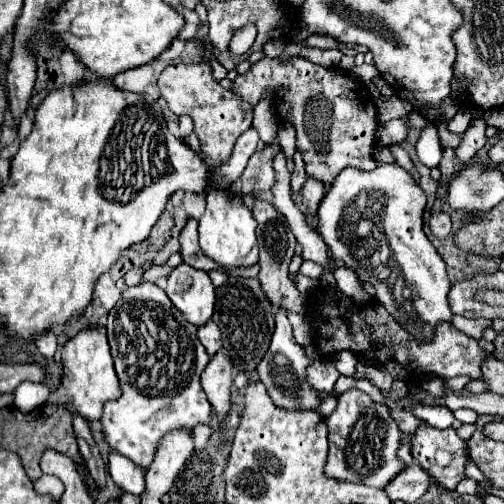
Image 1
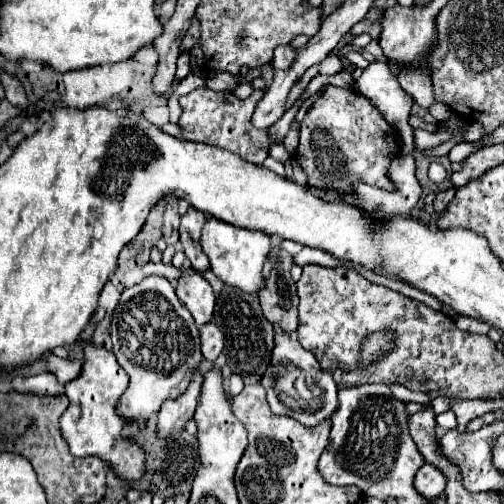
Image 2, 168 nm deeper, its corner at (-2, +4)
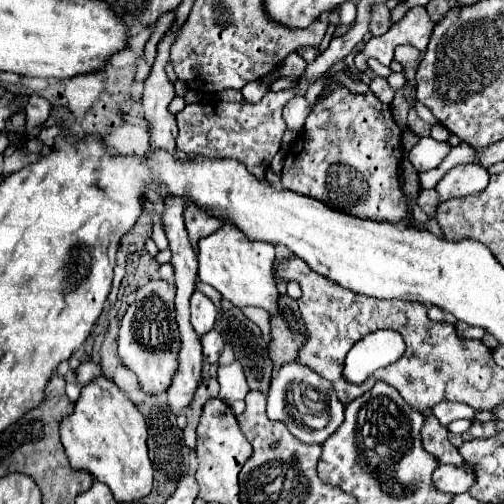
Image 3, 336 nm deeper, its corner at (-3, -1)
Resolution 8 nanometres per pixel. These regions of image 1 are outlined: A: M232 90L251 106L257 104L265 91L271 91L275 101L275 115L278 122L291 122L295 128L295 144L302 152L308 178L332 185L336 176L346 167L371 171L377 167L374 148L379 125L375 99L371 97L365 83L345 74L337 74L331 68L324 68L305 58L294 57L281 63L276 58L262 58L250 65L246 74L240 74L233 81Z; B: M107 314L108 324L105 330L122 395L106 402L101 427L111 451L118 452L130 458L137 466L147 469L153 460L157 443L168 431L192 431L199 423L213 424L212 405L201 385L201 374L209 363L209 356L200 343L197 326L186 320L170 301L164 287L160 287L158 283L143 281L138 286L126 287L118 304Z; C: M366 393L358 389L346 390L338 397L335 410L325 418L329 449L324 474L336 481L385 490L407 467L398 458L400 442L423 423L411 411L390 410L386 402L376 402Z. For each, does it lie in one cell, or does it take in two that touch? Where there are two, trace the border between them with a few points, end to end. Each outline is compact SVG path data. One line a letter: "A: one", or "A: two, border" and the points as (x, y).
A: one
B: one
C: two, border (391, 410), (391, 415), (404, 436)

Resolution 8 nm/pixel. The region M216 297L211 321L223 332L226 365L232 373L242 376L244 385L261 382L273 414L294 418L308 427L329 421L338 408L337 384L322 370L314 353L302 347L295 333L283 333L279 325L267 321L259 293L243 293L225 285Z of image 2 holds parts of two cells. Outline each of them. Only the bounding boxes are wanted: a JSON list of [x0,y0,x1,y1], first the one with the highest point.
[[211,285,275,385],[259,325,338,426]]

